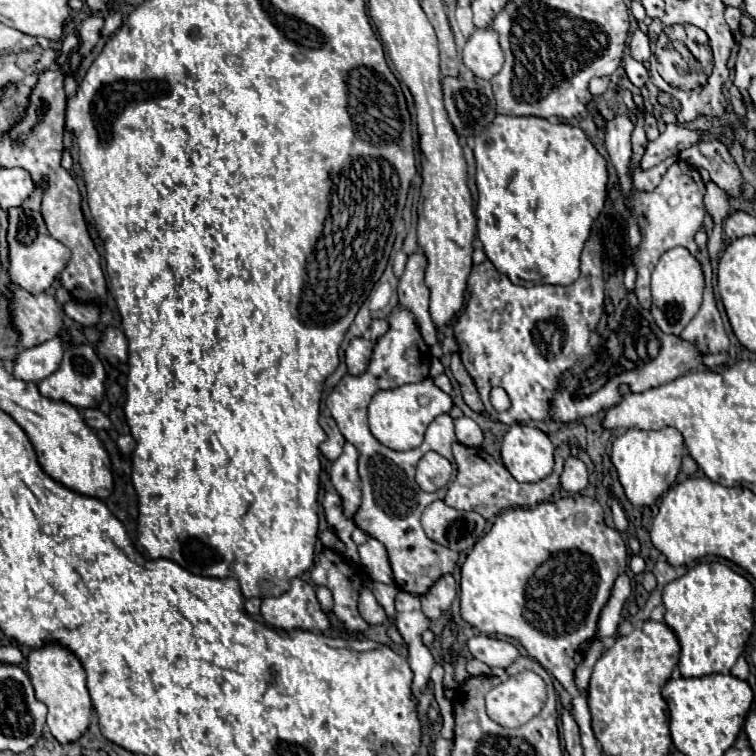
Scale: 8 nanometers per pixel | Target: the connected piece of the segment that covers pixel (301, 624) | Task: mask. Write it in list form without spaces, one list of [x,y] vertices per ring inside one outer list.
[[[293,579],[291,589],[281,597],[267,597],[261,605],[261,617],[285,631],[325,631],[329,629],[329,619],[321,611],[315,587],[303,579]]]

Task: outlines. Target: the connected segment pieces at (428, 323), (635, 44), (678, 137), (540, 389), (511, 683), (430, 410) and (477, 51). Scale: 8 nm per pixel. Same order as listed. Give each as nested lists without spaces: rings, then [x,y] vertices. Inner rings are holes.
[[[423,253],[409,255],[397,291],[399,291],[399,303],[405,305],[415,315],[415,323],[423,335],[423,341],[429,347],[433,347],[437,343],[437,337],[435,337],[435,325],[429,315],[429,287],[425,285],[423,279],[425,269],[427,269],[427,257]]]
[[[641,29],[633,31],[631,43],[629,43],[629,51],[631,51],[631,57],[637,59],[637,61],[647,61],[649,59],[649,55],[651,55],[649,37]]]
[[[667,125],[665,133],[661,133],[655,141],[651,141],[647,145],[647,151],[641,157],[639,167],[645,171],[645,169],[651,169],[651,167],[659,165],[663,159],[667,159],[667,157],[687,149],[689,145],[697,143],[699,135],[701,135],[701,131],[683,129],[679,125]]]
[[[597,231],[591,233],[589,241],[585,243],[581,255],[581,275],[575,283],[561,287],[561,285],[533,285],[533,287],[519,287],[509,281],[503,273],[495,269],[491,261],[483,261],[473,265],[473,271],[467,281],[469,301],[461,315],[453,325],[455,341],[459,345],[461,361],[467,373],[473,377],[475,387],[481,395],[485,411],[497,421],[511,425],[513,423],[529,423],[529,421],[543,421],[549,415],[549,397],[553,397],[553,389],[557,389],[557,377],[563,371],[569,371],[581,355],[585,355],[589,347],[589,315],[593,311],[591,299],[591,267],[601,267],[601,241]],[[491,387],[503,387],[511,397],[511,409],[505,412],[495,411],[489,401]]]
[[[523,671],[499,683],[485,695],[489,717],[509,729],[521,727],[533,719],[547,701],[545,681],[533,673]]]
[[[427,377],[419,383],[377,391],[369,403],[369,427],[371,427],[371,433],[385,447],[391,447],[397,451],[415,449],[417,445],[421,445],[427,425],[441,413],[449,413],[451,407],[453,407],[453,399],[447,393],[443,393],[433,383],[431,377]]]
[[[475,29],[463,47],[463,63],[481,79],[491,79],[501,71],[503,49],[493,29]]]

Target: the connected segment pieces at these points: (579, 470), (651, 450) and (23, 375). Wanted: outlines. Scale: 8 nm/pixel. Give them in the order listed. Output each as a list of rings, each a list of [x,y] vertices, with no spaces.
[[[567,457],[561,473],[561,487],[569,493],[579,493],[587,487],[587,467],[579,457]]]
[[[665,427],[659,431],[629,429],[621,437],[617,437],[611,447],[611,463],[617,469],[619,481],[625,489],[625,497],[635,507],[653,505],[675,483],[677,473],[681,469],[683,451],[683,437],[673,427]]]
[[[57,335],[41,345],[21,351],[11,365],[11,373],[17,379],[33,381],[33,383],[41,381],[41,377],[49,377],[49,373],[53,373],[53,369],[57,369],[57,365],[61,363],[61,357],[63,357],[61,339],[63,339],[63,335]]]

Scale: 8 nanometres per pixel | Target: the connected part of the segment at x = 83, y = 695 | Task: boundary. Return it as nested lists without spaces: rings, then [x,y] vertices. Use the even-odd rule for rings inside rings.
[[[45,645],[43,649],[33,649],[27,657],[27,671],[35,689],[35,697],[39,701],[43,701],[47,705],[47,727],[51,731],[51,735],[59,741],[59,743],[75,743],[89,727],[91,723],[91,711],[93,711],[93,703],[91,703],[91,695],[85,683],[85,669],[81,667],[79,659],[65,647],[61,645]]]

